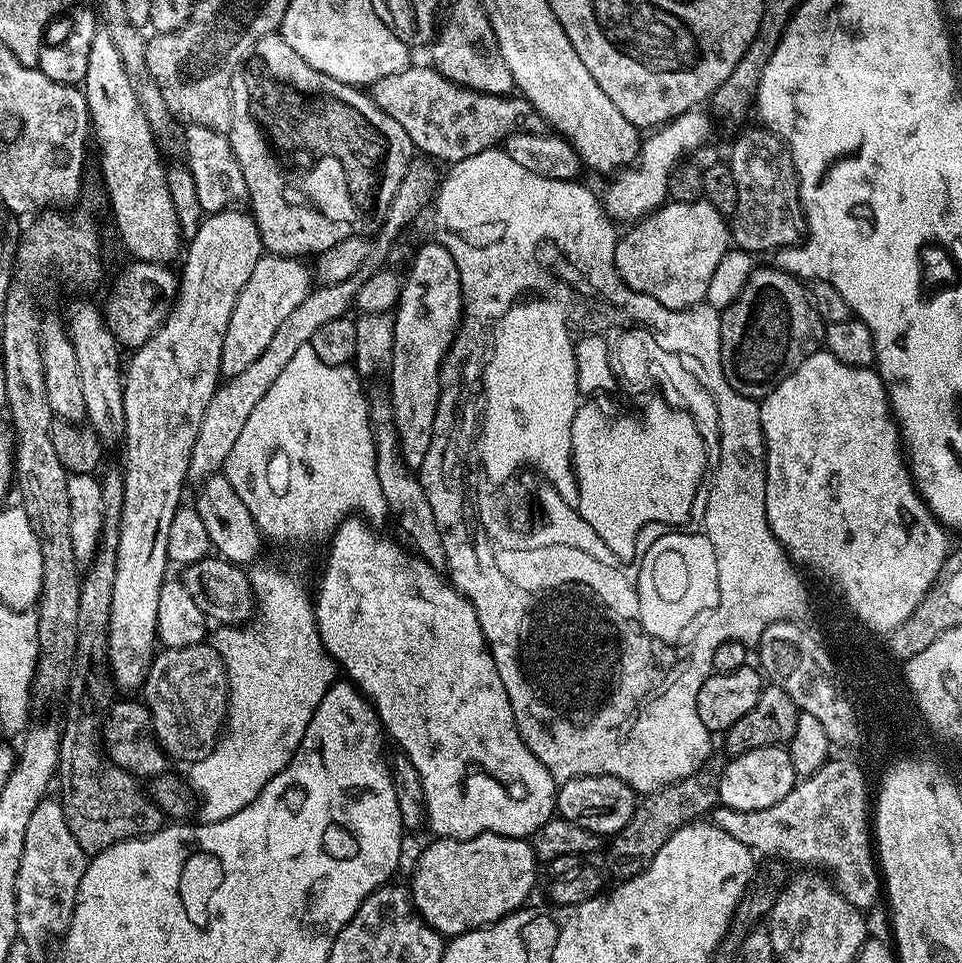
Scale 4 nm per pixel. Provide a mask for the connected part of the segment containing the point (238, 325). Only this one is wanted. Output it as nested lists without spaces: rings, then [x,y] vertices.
[[[261,255],[250,278],[246,278],[246,286],[242,286],[238,294],[238,302],[234,302],[234,310],[226,326],[220,359],[221,377],[229,378],[241,374],[266,349],[274,330],[307,298],[310,288],[309,285],[304,285],[304,268],[300,264],[303,263],[296,258]]]

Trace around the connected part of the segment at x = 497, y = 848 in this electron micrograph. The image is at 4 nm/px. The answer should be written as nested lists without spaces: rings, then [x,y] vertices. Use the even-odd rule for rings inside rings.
[[[484,832],[481,836],[475,836],[469,840],[454,840],[451,838],[433,839],[433,844],[428,844],[420,852],[420,857],[416,860],[416,869],[412,872],[412,888],[410,887],[410,899],[412,907],[416,909],[417,916],[430,925],[435,932],[439,932],[445,938],[461,936],[464,932],[473,932],[476,928],[486,928],[490,924],[495,924],[503,916],[509,916],[512,912],[525,907],[528,895],[532,892],[532,887],[536,884],[536,867],[538,861],[532,853],[532,845],[527,839],[514,836],[499,836],[493,832]]]

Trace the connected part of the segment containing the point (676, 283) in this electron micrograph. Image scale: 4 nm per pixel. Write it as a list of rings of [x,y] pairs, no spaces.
[[[708,200],[694,202],[665,202],[654,212],[649,212],[639,222],[633,223],[628,233],[621,235],[616,241],[616,271],[620,279],[633,292],[641,292],[650,298],[658,298],[662,306],[671,308],[689,308],[704,300],[706,290],[710,286],[710,277],[718,270],[718,262],[722,262],[724,253],[730,248],[730,228],[725,217],[710,206]]]

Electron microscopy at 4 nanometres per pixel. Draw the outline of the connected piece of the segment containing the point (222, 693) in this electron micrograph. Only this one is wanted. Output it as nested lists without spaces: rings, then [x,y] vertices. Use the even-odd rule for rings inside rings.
[[[208,642],[157,651],[153,655],[152,665],[148,667],[148,676],[144,679],[142,703],[152,722],[152,735],[165,756],[173,761],[185,760],[188,766],[197,764],[216,748],[228,715],[228,677],[224,674],[222,658]]]

